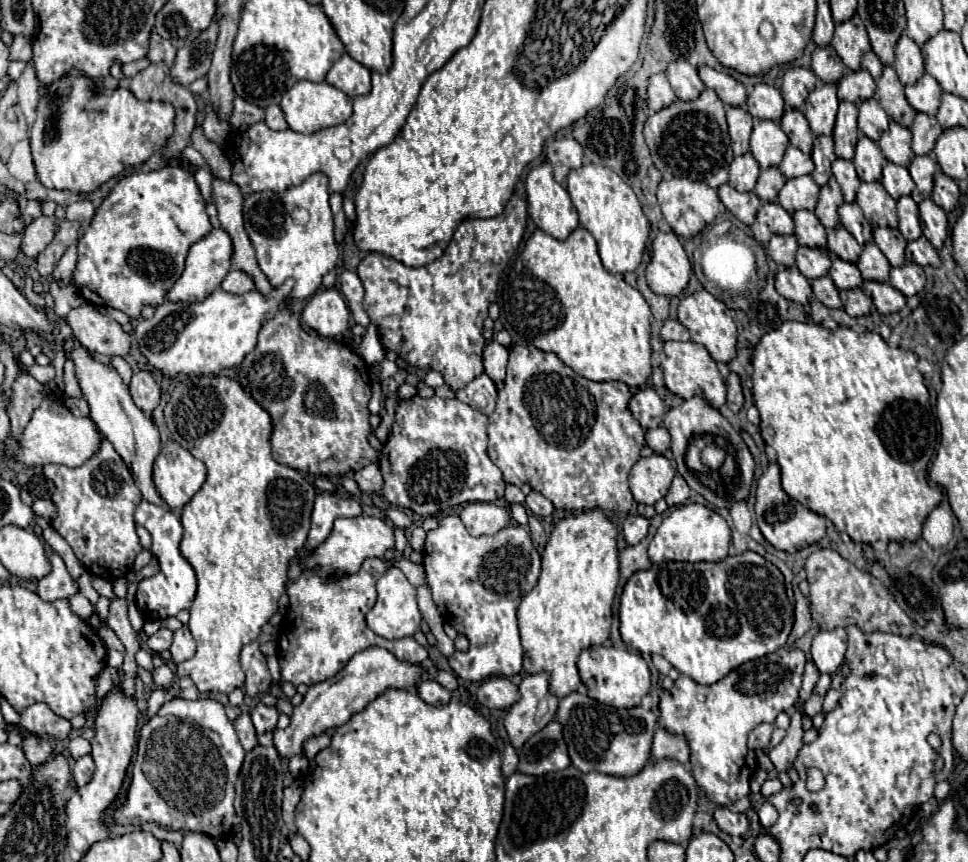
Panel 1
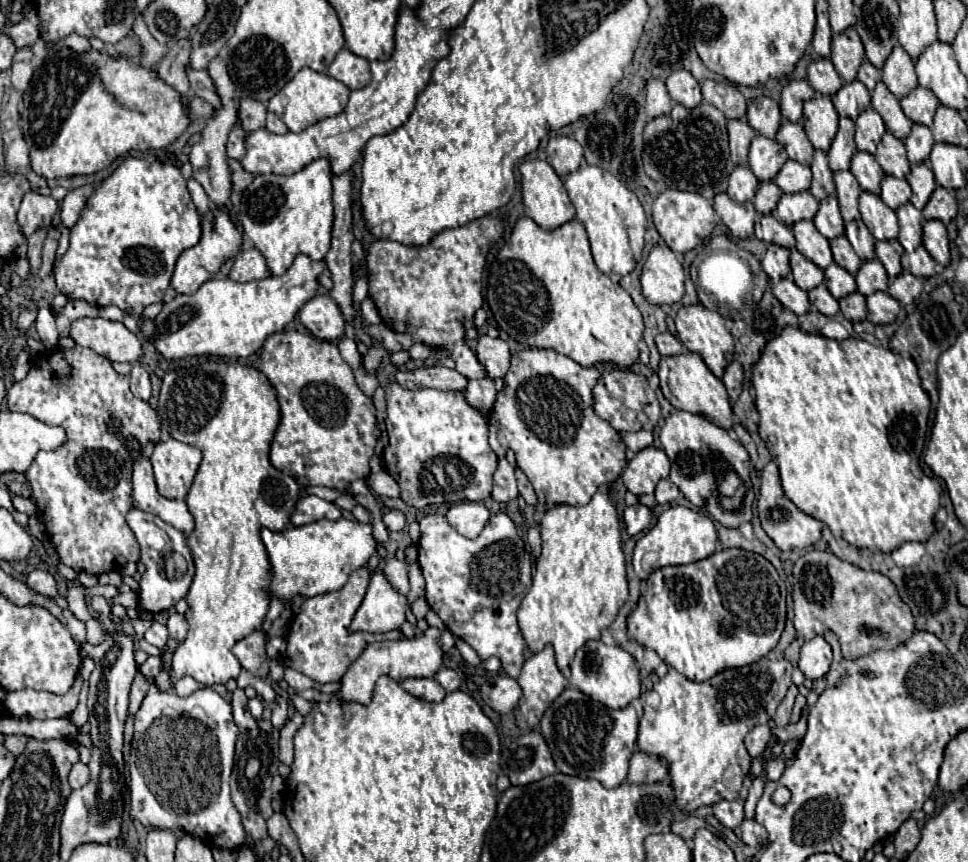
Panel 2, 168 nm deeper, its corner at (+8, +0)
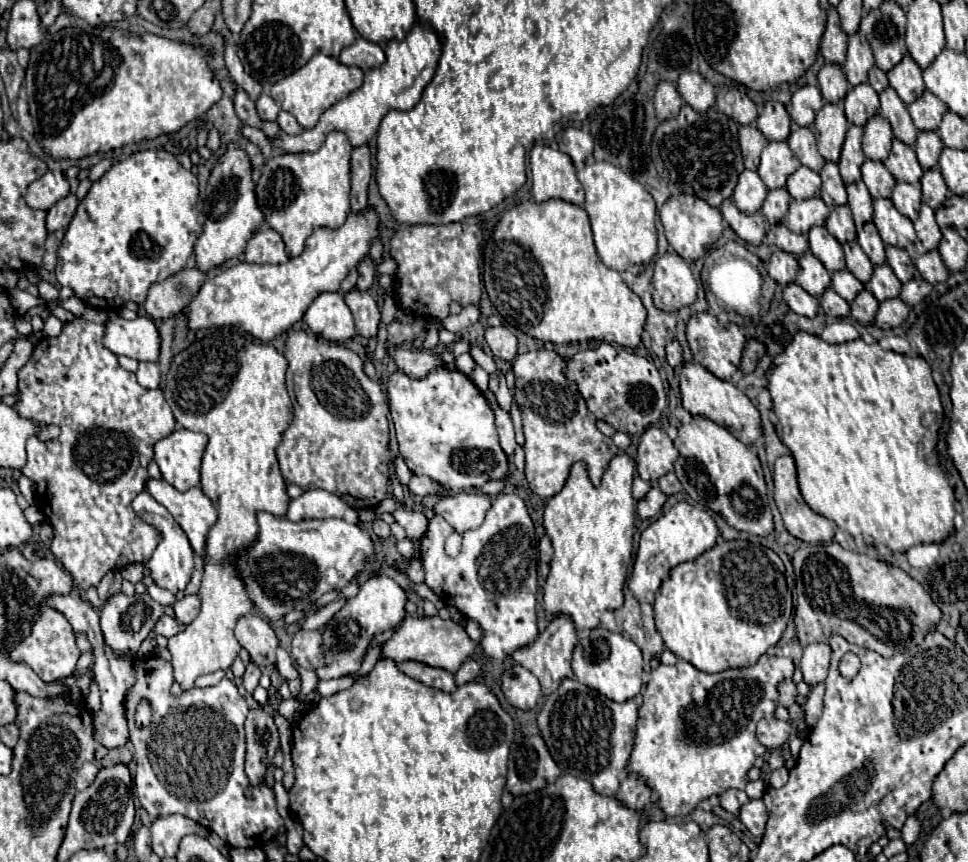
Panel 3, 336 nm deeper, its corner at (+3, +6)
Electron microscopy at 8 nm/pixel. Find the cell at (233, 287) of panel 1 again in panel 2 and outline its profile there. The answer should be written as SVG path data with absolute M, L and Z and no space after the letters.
M246 248L242 250L236 260L234 266L230 270L230 278L236 282L250 282L250 280L260 280L270 276L268 266L264 256L260 254L258 248Z

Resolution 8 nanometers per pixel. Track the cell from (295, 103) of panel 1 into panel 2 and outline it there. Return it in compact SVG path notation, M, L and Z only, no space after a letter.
M302 68L282 90L278 90L270 98L268 110L278 114L290 132L302 132L304 128L316 124L318 120L340 114L346 108L348 96L350 96L350 88L346 84L342 84L340 80L336 80L324 72L316 72L312 68Z

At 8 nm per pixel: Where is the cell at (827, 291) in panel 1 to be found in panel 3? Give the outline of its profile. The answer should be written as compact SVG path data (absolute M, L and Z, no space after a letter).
M827 288L821 296L819 296L819 304L825 310L827 316L835 316L835 318L843 318L849 314L849 302L845 302L833 288Z

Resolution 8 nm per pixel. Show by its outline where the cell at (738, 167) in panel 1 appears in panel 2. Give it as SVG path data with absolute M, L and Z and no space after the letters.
M736 166L734 172L730 174L726 192L734 202L744 204L744 202L750 202L754 198L758 186L760 186L760 182L748 166Z

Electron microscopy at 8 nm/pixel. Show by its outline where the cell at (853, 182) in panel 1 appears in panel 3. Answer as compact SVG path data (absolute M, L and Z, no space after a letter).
M863 180L847 184L847 194L849 194L849 208L853 212L853 220L857 226L863 226L865 222L869 222L873 218L873 200L871 194L867 190L867 186L863 184Z

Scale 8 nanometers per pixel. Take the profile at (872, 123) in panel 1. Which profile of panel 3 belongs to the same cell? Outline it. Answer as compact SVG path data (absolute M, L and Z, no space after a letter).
M873 116L865 124L865 134L863 134L863 152L871 160L885 160L889 150L891 150L891 124L883 116Z

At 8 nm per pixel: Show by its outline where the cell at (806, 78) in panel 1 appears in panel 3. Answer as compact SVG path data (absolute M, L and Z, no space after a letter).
M803 86L799 88L789 102L789 116L799 126L811 126L815 120L817 110L823 106L823 96L817 86Z

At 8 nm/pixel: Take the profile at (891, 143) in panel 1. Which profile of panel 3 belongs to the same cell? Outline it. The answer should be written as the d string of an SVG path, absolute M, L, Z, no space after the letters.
M893 140L893 148L889 152L889 156L883 160L885 168L889 168L889 172L893 174L893 178L897 182L919 182L923 170L917 162L917 156L915 156L915 150L911 146L907 146L905 142L901 140Z

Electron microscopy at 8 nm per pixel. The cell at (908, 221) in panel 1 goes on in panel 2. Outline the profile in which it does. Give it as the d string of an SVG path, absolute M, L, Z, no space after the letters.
M910 202L900 206L896 210L898 220L900 220L900 234L898 240L904 246L906 252L916 250L922 244L922 224L924 224L924 216L920 210L916 210Z

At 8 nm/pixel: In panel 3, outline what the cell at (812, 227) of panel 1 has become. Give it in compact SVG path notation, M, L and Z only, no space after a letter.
M813 226L807 232L809 238L809 250L813 252L815 258L823 262L823 266L829 272L843 270L845 268L845 258L843 258L843 248L841 244L827 232L825 226Z

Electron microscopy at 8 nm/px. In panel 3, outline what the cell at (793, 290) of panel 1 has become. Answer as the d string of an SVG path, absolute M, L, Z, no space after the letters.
M791 282L783 288L783 300L787 302L787 306L807 318L813 318L819 310L819 300L815 296L811 296L809 292L805 292L799 284Z

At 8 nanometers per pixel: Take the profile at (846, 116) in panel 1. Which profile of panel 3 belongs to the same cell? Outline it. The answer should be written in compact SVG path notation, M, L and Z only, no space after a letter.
M851 124L841 148L841 158L839 158L839 172L841 178L847 182L857 182L861 180L861 164L865 162L865 154L861 150L861 136L863 136L863 128Z

